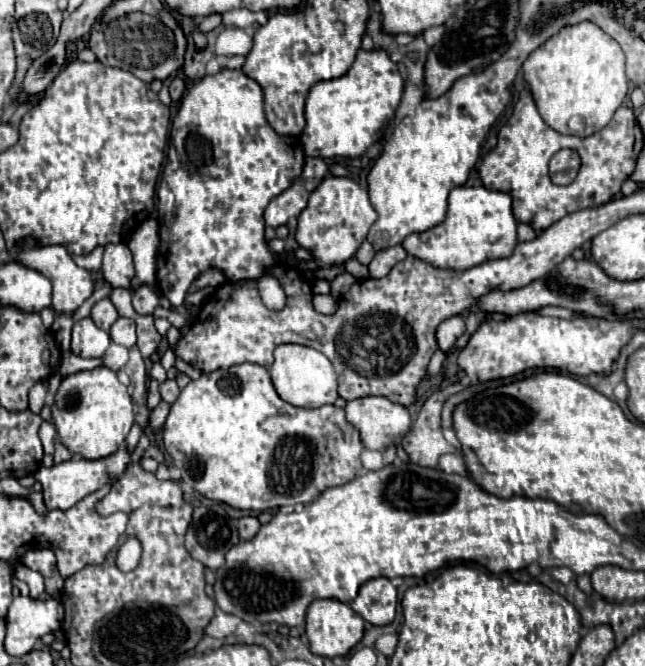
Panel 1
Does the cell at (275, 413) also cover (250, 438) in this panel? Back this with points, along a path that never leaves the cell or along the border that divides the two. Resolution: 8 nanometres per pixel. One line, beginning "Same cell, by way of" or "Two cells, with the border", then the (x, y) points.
Same cell, by way of (256, 412)

